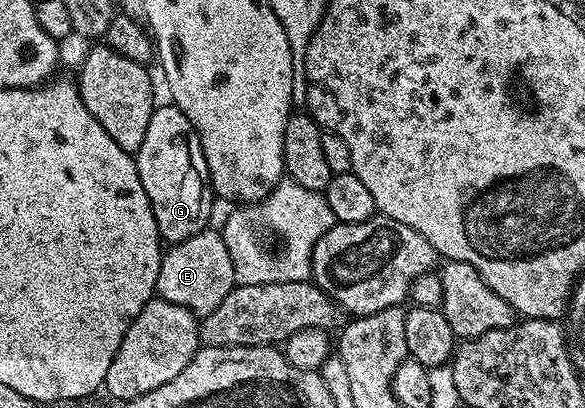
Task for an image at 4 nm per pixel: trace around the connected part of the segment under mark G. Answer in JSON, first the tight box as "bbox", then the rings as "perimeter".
{"bbox":[133,102,216,245],"perimeter":[[[172,102],[159,103],[148,122],[148,130],[144,134],[144,142],[140,150],[133,153],[134,165],[140,174],[140,186],[144,186],[144,194],[148,194],[148,202],[152,206],[152,214],[156,218],[158,235],[167,245],[184,242],[184,238],[192,238],[192,234],[200,234],[211,223],[210,211],[214,208],[216,197],[210,186],[208,162],[204,158],[204,150],[200,146],[200,138],[188,122],[188,118]]]}

